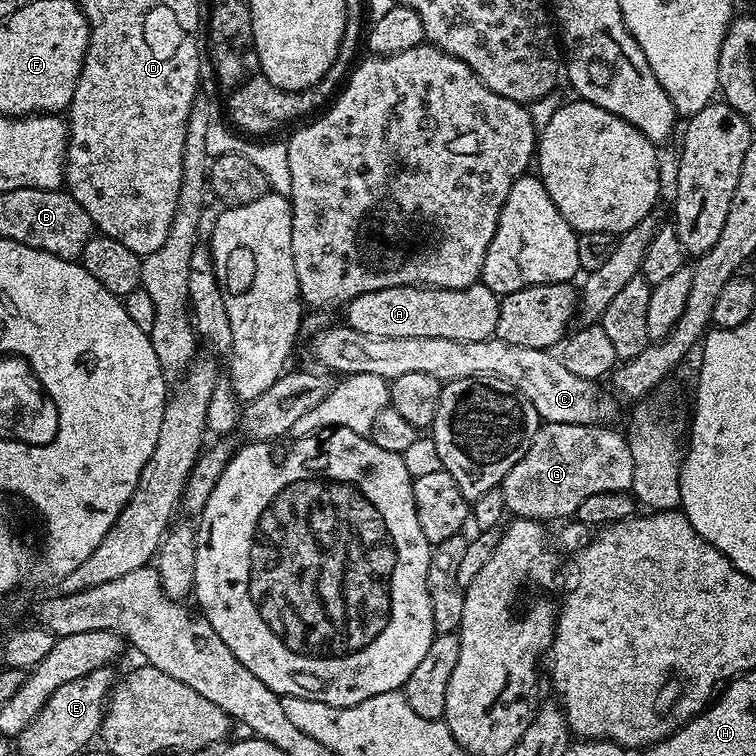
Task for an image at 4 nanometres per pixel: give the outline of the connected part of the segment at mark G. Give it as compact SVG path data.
M541 423L526 454L506 474L502 485L505 509L516 518L551 522L571 517L590 494L629 491L634 464L628 443L603 423Z

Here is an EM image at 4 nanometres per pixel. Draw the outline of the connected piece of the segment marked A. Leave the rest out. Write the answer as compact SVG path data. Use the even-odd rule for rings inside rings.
M483 282L465 288L430 288L422 284L411 284L358 294L346 305L346 323L362 334L375 334L378 338L458 338L462 342L478 342L495 337L499 309L500 302L496 293L491 292Z

